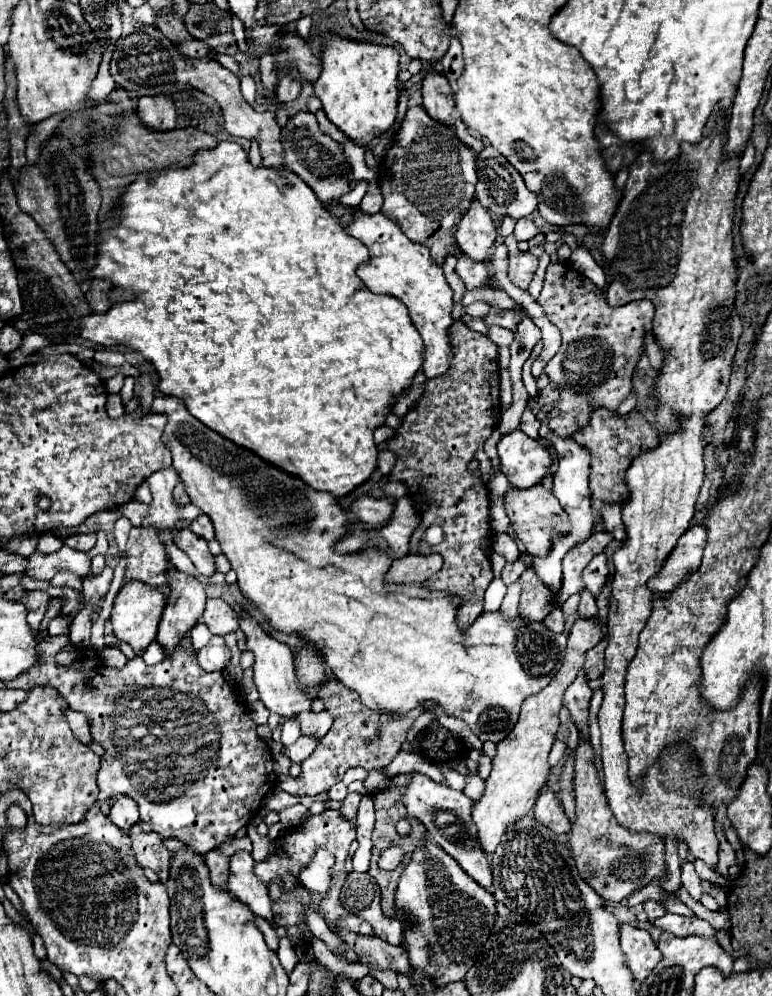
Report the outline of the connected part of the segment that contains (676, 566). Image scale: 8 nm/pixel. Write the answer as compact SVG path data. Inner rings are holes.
M692 525L684 537L680 537L676 551L670 553L668 561L662 565L660 573L648 581L648 587L656 593L670 593L684 583L694 571L700 569L702 551L706 547L706 529L704 525Z

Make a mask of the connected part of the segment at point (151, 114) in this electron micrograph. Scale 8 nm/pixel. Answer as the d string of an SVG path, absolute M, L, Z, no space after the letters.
M140 97L136 101L136 113L142 125L152 131L176 129L176 107L168 97Z

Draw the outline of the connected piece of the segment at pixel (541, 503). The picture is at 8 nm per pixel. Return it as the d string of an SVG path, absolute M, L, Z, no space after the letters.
M536 485L536 489L526 489L526 491L512 489L510 493L506 493L506 513L510 517L516 537L524 543L526 553L534 557L546 557L550 553L554 533L566 535L570 531L568 517L564 515L556 497L550 491L546 491L544 485Z

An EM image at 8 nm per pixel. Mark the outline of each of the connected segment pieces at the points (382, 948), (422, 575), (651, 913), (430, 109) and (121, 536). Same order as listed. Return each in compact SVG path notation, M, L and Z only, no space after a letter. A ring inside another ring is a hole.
M336 927L334 933L358 953L358 957L360 957L360 961L364 965L368 965L368 967L378 965L380 969L390 967L392 971L400 971L400 973L410 977L410 973L412 973L410 961L408 961L408 955L406 955L406 951L402 947L388 945L380 937L358 935L358 933L340 929L340 927Z
M408 553L392 563L386 581L424 583L430 575L438 573L440 569L442 569L442 557L438 553L430 553L430 555Z
M646 901L644 903L644 911L648 915L648 921L654 921L654 919L658 919L658 917L662 917L666 913L666 909L656 901Z
M430 69L430 73L424 77L422 99L424 99L424 109L432 119L436 119L438 123L444 123L448 127L454 125L452 123L452 119L454 119L454 91L442 73Z
M120 517L114 525L114 535L116 535L116 543L118 543L120 551L126 551L126 541L128 541L128 531L130 529L132 529L132 525L126 517Z

